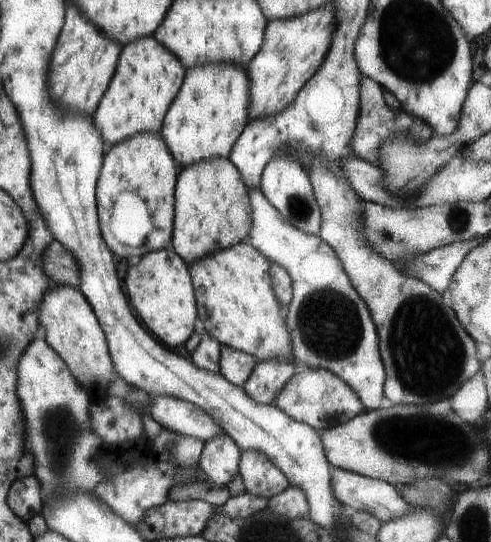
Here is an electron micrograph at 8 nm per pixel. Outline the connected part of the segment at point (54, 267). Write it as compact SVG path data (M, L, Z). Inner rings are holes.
M54 240L48 249L44 249L42 267L54 285L80 289L80 267L76 263L76 257L60 241Z

